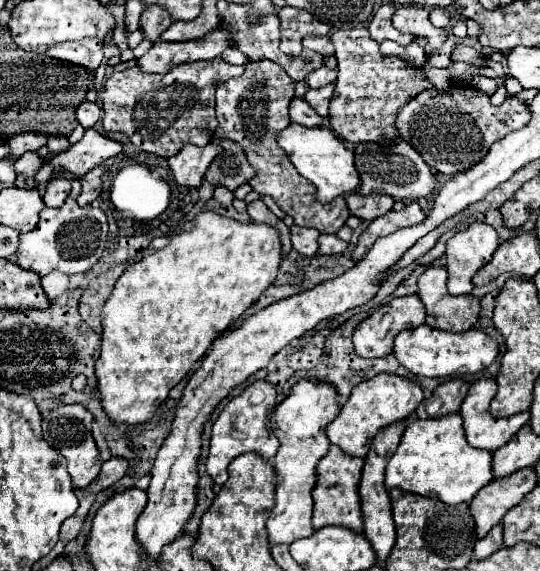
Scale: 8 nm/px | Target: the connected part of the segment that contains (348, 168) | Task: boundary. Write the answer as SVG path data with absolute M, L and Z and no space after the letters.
M291 123L279 133L277 143L285 149L293 167L299 171L299 175L309 179L317 187L317 197L321 203L329 203L339 195L349 195L353 189L359 187L359 175L353 163L353 151L347 145L343 145L341 139L335 137L331 129L327 127L309 129L309 127Z

